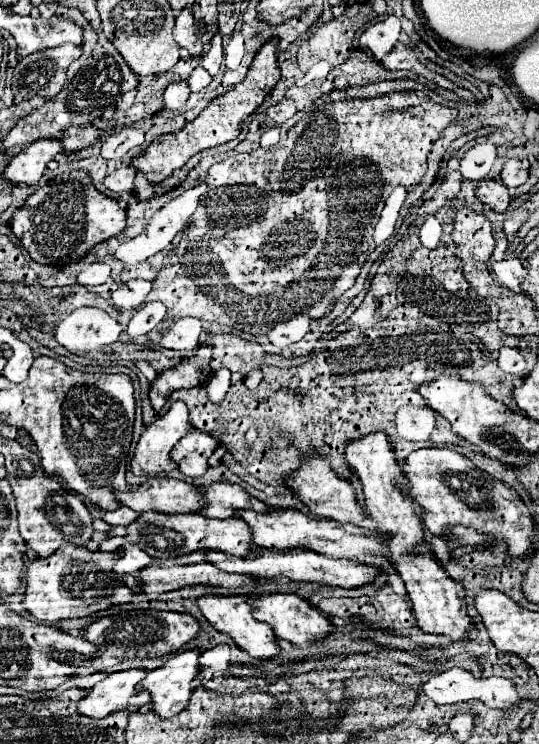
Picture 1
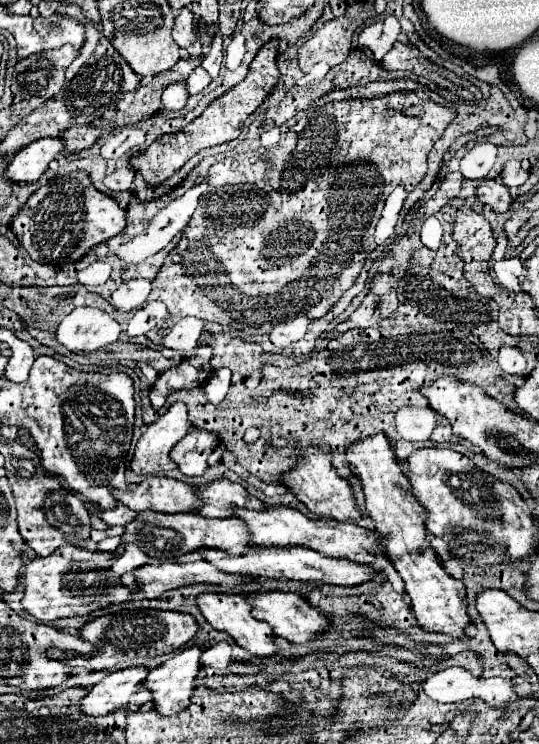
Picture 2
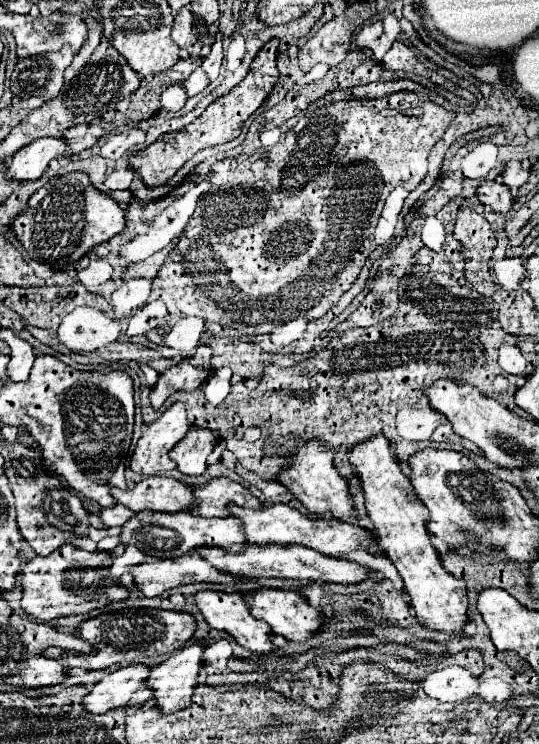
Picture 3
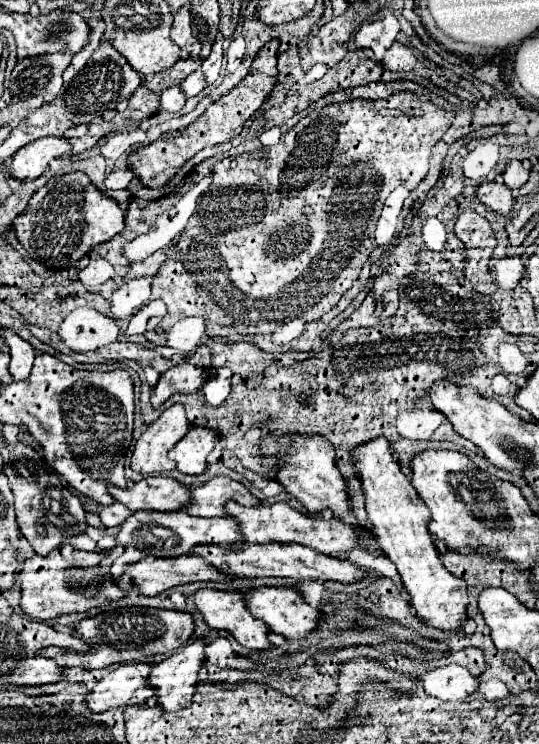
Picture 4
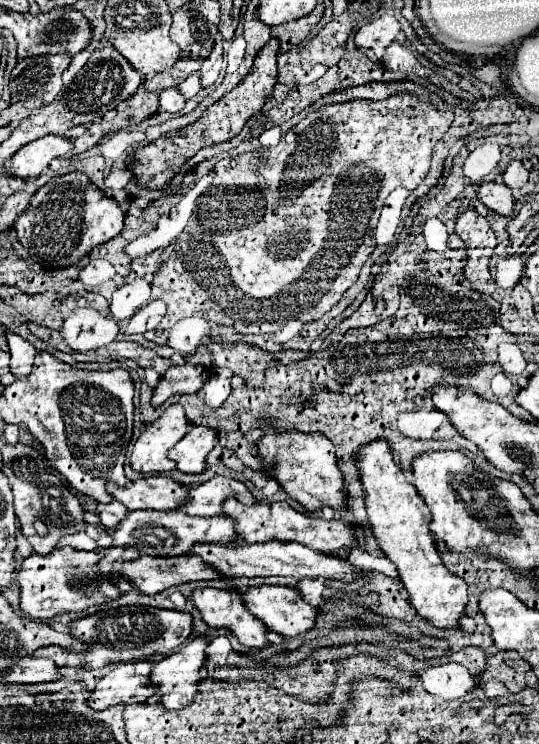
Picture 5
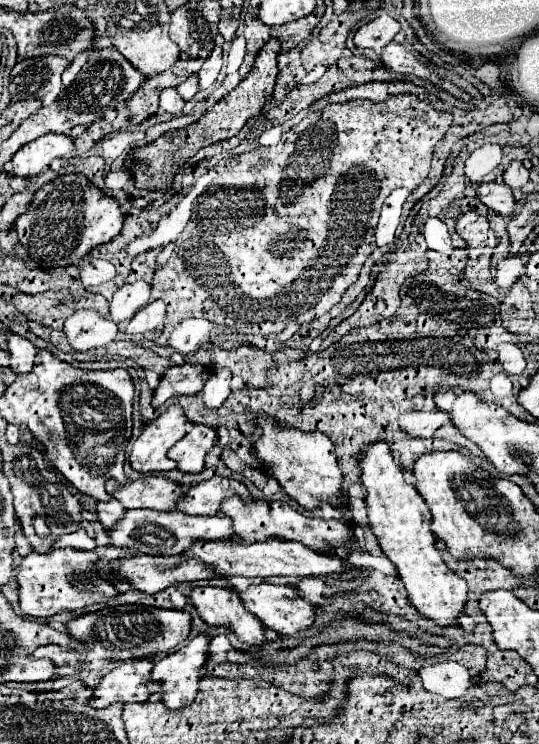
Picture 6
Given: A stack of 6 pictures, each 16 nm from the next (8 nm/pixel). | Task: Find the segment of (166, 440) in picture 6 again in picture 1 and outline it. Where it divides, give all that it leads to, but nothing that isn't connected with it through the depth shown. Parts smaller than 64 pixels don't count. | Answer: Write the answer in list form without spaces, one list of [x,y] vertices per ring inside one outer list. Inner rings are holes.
[[[174,402],[170,410],[152,422],[140,436],[134,458],[130,462],[132,472],[136,476],[156,476],[176,470],[178,464],[170,460],[170,450],[182,436],[188,434],[190,428],[188,408],[182,402]]]

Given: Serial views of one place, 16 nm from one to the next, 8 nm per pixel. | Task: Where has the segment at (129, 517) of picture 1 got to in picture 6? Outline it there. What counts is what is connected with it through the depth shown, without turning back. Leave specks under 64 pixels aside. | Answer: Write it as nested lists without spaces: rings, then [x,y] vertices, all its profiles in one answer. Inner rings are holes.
[[[110,500],[110,502],[98,502],[98,518],[106,528],[112,528],[112,524],[116,524],[116,520],[120,520],[120,516],[124,516],[124,508],[118,500]]]

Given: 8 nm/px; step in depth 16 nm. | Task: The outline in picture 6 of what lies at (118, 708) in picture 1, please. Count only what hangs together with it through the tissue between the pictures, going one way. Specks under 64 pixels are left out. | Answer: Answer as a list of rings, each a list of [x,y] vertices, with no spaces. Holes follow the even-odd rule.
[[[152,660],[122,662],[118,668],[108,672],[98,682],[90,698],[90,706],[100,710],[116,702],[126,704],[126,702],[148,700],[154,692],[160,690],[160,684],[150,680],[152,666],[154,666]]]

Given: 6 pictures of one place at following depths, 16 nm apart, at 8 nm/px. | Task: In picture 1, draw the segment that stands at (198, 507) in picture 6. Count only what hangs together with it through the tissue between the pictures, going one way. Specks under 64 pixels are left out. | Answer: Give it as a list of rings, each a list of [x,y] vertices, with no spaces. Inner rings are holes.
[[[216,482],[204,490],[206,508],[200,514],[208,518],[234,518],[240,510],[256,510],[256,512],[270,512],[270,506],[252,498],[244,492],[242,486],[230,482]]]

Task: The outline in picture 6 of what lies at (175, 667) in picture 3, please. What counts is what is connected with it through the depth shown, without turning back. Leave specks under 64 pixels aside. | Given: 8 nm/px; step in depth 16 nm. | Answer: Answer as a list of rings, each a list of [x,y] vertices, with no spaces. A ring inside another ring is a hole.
[[[198,634],[184,648],[178,648],[154,664],[150,676],[162,684],[162,702],[166,708],[178,710],[192,704],[198,692],[200,668],[208,658],[208,642],[206,634]]]

